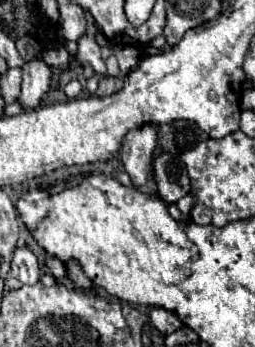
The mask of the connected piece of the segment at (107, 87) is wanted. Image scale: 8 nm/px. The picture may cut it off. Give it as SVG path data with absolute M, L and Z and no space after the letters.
M107 77L107 79L101 79L99 81L99 87L97 87L97 97L107 97L107 95L113 95L121 89L121 81L115 79L115 77Z

